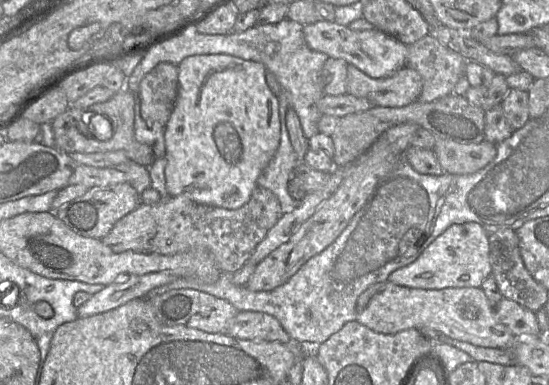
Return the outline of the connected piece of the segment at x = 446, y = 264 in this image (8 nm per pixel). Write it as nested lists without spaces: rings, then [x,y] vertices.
[[[476,222],[453,224],[433,240],[414,262],[395,270],[388,280],[395,285],[428,290],[481,287],[492,274],[489,235]]]

